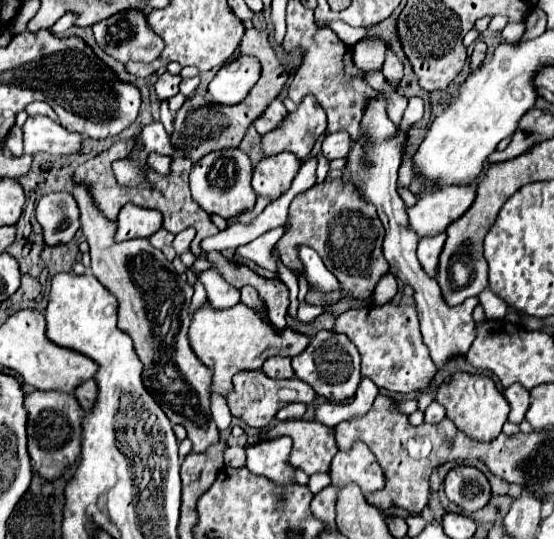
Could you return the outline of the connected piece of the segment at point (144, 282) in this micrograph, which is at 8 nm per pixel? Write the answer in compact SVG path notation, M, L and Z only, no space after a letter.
M76 185L72 193L80 207L82 231L90 243L92 273L102 285L110 289L112 295L116 295L120 303L118 327L122 327L122 331L126 331L134 341L134 349L144 365L142 379L146 391L154 397L172 423L184 425L194 451L204 453L208 447L220 441L220 435L210 413L210 369L194 355L188 341L188 309L192 287L180 275L176 275L166 255L152 247L148 239L116 243L116 223L98 213L84 185Z

